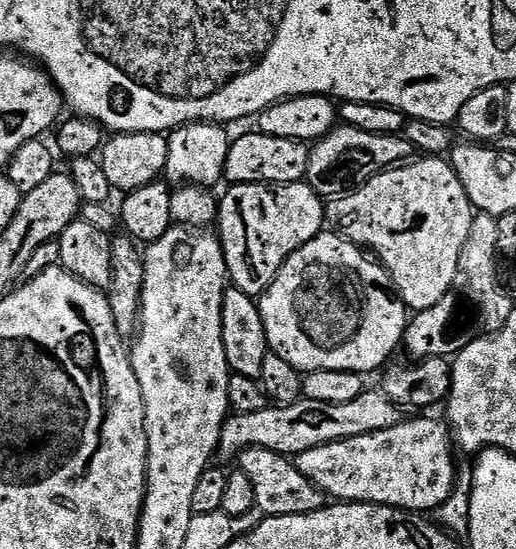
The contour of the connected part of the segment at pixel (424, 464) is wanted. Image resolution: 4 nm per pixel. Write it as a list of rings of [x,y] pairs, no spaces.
[[[411,417],[408,421],[401,421],[397,425],[393,425],[389,429],[381,429],[377,433],[365,433],[361,437],[349,437],[342,439],[336,443],[326,443],[317,449],[309,449],[305,453],[294,456],[293,462],[295,468],[304,475],[313,485],[317,485],[319,489],[325,492],[332,500],[342,501],[344,503],[376,503],[382,507],[396,507],[408,513],[434,513],[438,507],[443,504],[449,497],[449,493],[455,487],[455,472],[457,470],[457,462],[455,463],[455,455],[453,450],[453,435],[449,430],[446,422],[438,423],[435,419],[427,419],[431,417]]]

